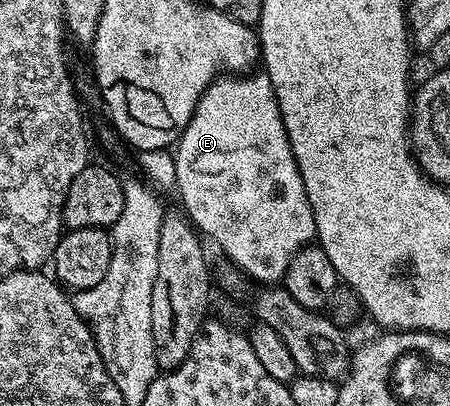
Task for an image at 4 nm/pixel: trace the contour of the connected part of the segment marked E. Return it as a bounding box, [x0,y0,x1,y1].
[173,72,316,284]

